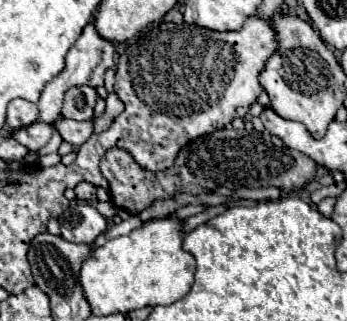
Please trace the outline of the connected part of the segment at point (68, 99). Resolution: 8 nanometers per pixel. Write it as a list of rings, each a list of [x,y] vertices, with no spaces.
[[[82,85],[82,87],[70,87],[64,95],[64,105],[62,105],[62,115],[68,119],[76,121],[88,121],[94,115],[94,105],[96,105],[96,89]]]

